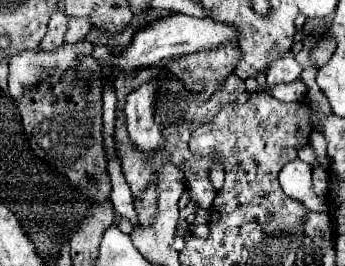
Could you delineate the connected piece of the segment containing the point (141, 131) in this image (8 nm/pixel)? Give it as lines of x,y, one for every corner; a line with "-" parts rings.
147,82
141,84
137,90
133,90
133,94
129,94
125,100
125,118
127,118
127,130
131,142
139,150
149,150
149,152
153,152
163,144
161,130
153,122
155,92
157,92
157,84

